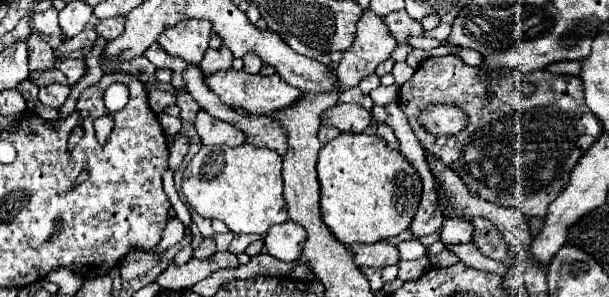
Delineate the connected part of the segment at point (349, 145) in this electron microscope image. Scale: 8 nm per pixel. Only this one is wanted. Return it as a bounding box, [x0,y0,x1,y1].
[318,131,422,245]

